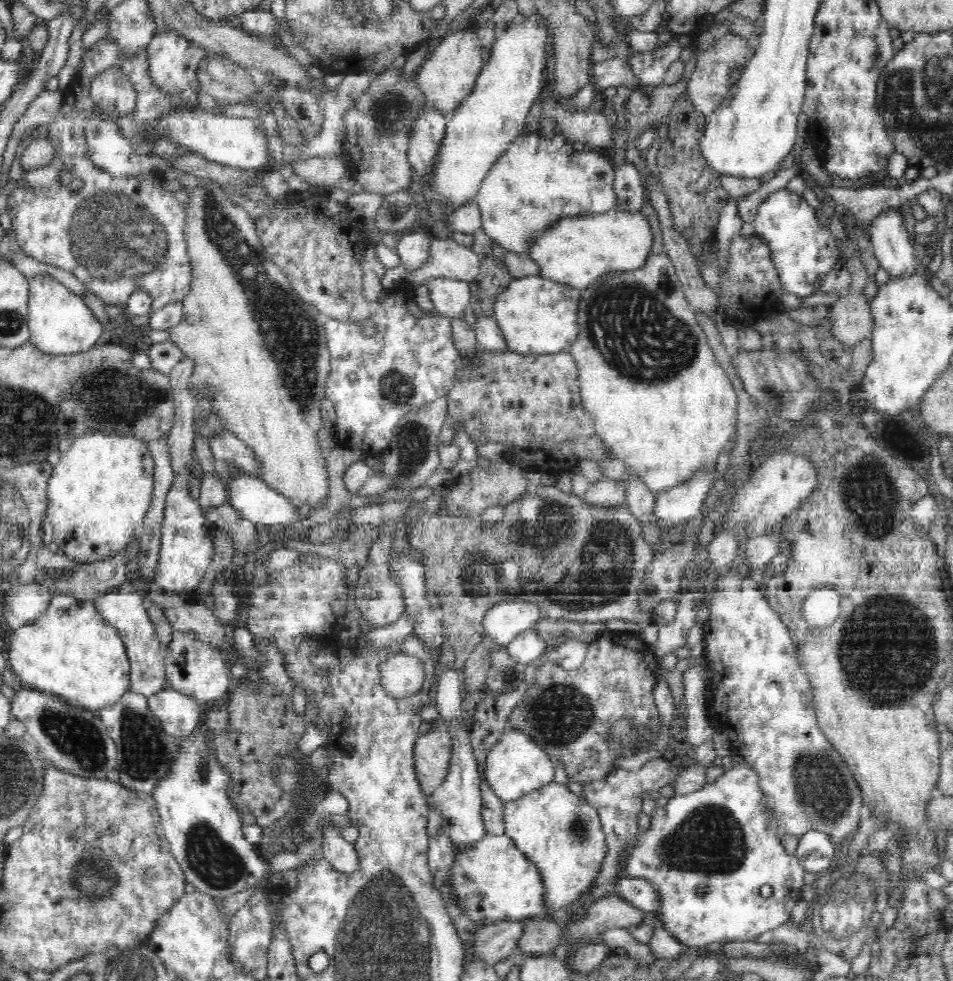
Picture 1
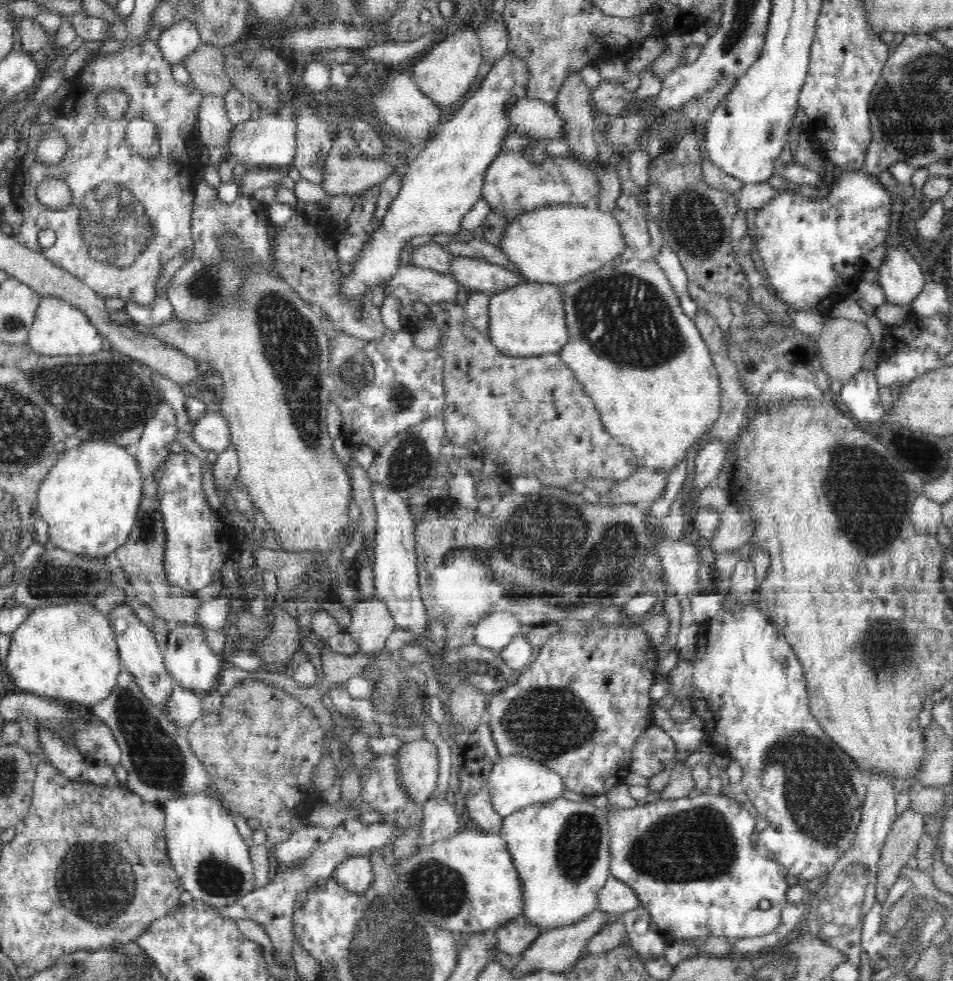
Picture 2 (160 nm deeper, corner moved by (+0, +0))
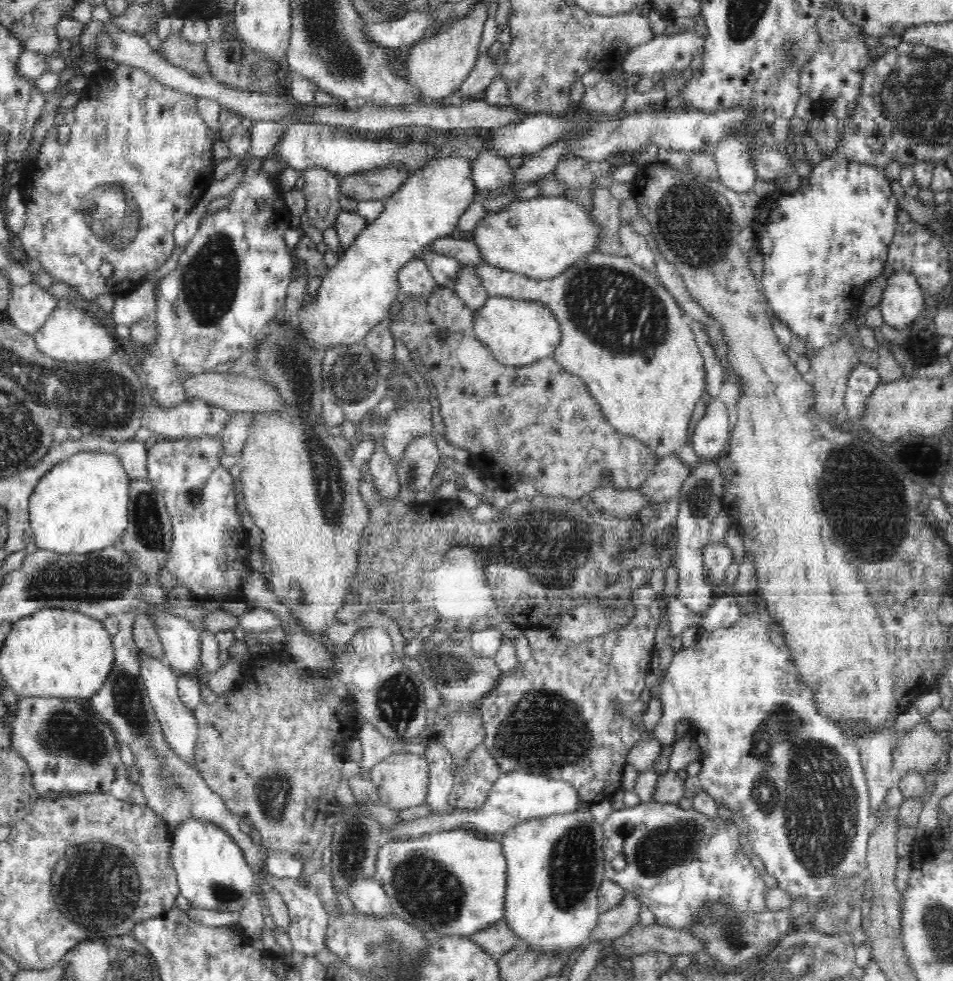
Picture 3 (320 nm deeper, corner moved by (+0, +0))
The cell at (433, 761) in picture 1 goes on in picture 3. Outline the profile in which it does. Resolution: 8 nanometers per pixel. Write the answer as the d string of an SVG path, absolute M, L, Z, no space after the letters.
M393 753L371 770L371 781L376 788L378 799L393 810L404 810L424 804L429 790L429 767L425 755L416 753Z

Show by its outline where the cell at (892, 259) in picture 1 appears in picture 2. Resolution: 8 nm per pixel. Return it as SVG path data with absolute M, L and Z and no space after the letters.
M890 248L879 268L879 284L884 290L885 303L911 306L924 288L924 275L920 265L904 248Z

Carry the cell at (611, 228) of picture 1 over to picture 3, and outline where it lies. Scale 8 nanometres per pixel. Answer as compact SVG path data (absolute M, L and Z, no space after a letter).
M563 196L536 197L520 200L486 216L473 231L473 241L480 249L484 262L504 270L520 273L533 279L554 279L574 264L596 252L602 228L593 220L590 210Z

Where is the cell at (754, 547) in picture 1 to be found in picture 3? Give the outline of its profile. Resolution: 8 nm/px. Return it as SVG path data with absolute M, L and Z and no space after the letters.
M724 592L722 596L715 595L710 608L701 618L699 626L710 631L731 627L734 621L741 617L739 606L736 604L734 592Z

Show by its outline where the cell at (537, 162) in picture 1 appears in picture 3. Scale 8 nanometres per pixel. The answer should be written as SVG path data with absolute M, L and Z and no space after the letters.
M494 153L480 154L474 166L475 186L478 193L481 194L484 190L496 190L504 186L510 178L517 176L517 173L506 164L506 159Z

